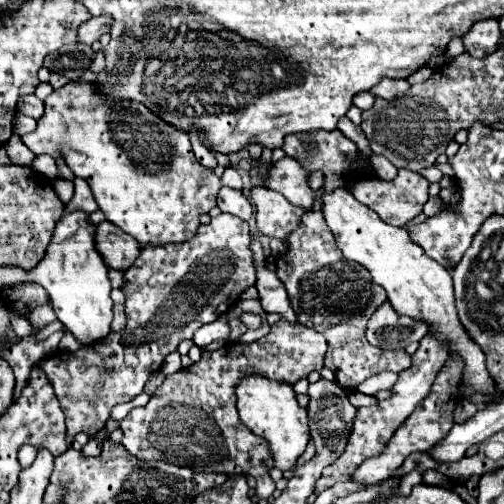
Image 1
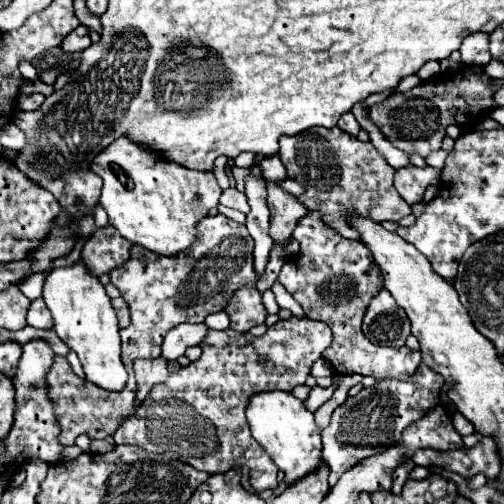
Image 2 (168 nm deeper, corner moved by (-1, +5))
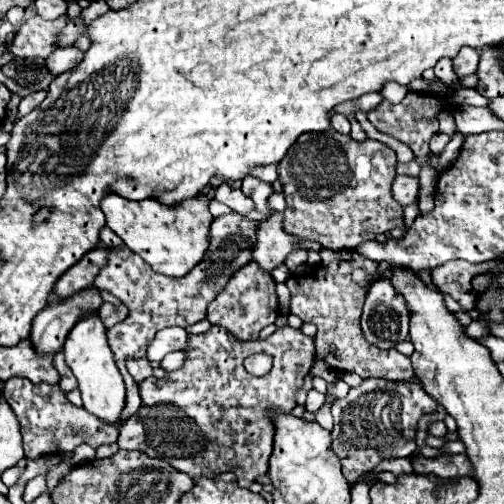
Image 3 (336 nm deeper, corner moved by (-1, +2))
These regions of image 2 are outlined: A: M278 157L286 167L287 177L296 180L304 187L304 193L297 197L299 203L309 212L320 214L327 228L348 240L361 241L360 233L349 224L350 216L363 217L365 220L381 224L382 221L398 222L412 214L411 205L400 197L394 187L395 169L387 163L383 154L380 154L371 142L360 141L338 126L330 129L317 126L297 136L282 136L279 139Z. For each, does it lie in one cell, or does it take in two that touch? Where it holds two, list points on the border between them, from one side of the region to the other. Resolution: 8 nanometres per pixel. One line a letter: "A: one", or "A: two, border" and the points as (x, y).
A: one

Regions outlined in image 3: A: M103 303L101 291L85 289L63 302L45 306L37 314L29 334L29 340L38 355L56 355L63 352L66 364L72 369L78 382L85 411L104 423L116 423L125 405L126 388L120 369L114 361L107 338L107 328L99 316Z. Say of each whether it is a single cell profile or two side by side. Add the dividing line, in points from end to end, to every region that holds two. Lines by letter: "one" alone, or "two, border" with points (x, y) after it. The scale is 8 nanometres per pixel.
A: two, border (98, 311), (86, 311), (73, 324), (63, 341), (61, 350)

